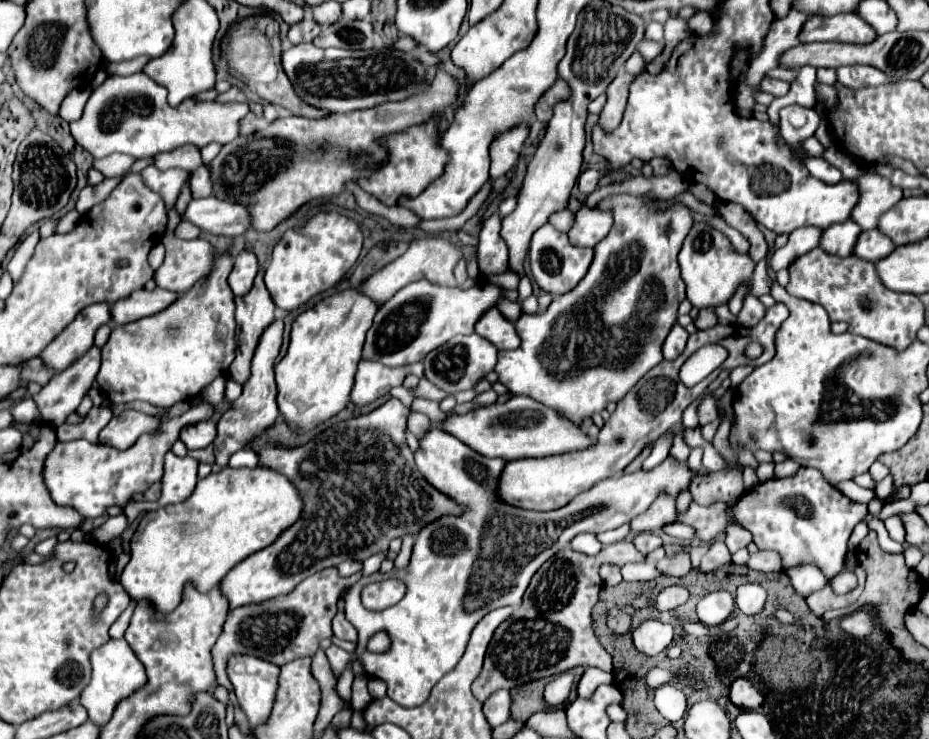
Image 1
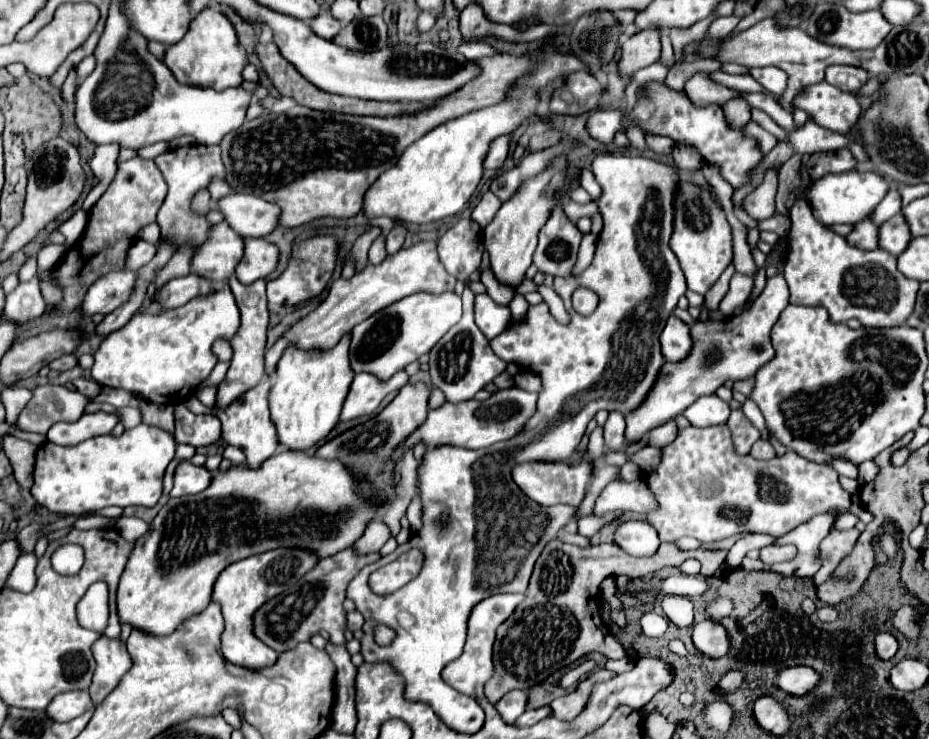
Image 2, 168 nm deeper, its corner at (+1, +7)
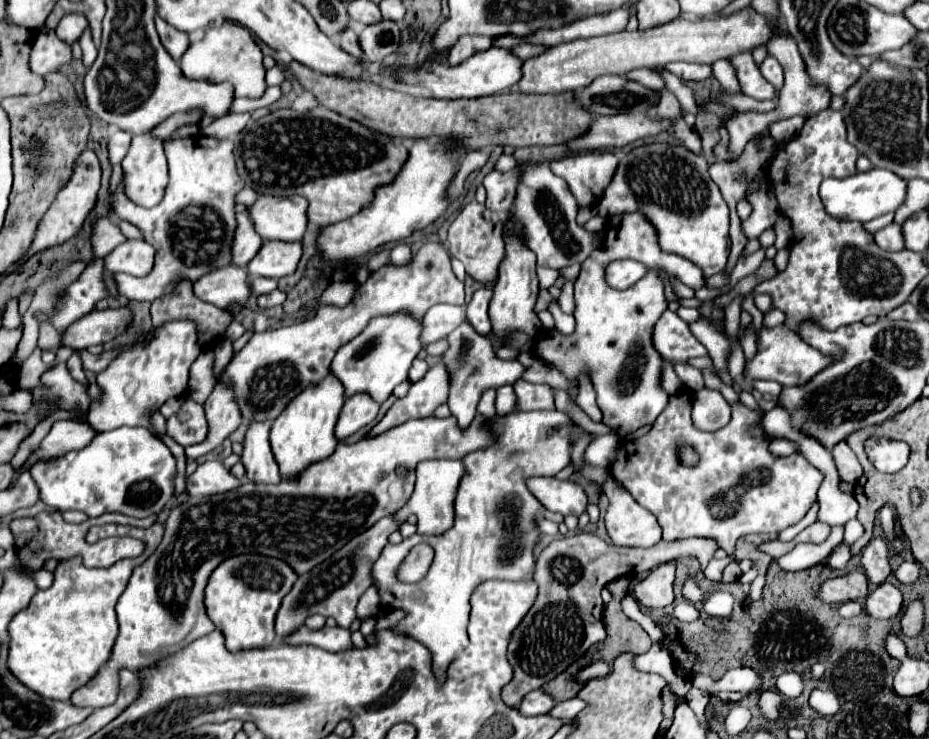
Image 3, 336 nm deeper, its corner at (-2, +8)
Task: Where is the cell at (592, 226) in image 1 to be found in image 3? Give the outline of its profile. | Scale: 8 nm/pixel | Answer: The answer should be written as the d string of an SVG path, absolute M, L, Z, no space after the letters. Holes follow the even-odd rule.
M570 279L570 281L564 283L562 293L560 293L560 297L558 297L558 303L560 303L560 307L562 307L566 313L572 313L572 311L574 311L574 295L572 295L572 291L574 291L574 281Z

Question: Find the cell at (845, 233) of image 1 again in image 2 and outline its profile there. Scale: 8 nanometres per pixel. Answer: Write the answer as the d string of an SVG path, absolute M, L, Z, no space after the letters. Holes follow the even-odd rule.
M861 220L855 224L855 230L847 236L849 244L863 250L877 250L877 226L871 220Z

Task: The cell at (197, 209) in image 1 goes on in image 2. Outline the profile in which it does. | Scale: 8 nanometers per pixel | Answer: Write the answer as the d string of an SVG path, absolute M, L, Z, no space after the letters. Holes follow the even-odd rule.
M231 194L219 200L219 210L243 238L263 238L279 226L281 208L251 194Z

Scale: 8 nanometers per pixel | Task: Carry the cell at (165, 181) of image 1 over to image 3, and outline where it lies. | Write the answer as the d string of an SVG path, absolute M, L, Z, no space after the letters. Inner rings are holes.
M192 135L178 141L164 143L168 157L170 181L164 201L158 207L144 209L128 203L120 187L112 199L116 203L118 219L134 223L148 243L156 247L156 261L146 277L130 277L114 273L118 293L130 301L154 301L170 293L180 279L196 281L200 275L230 265L230 245L236 229L234 195L244 187L236 175L230 139L216 139L208 135Z

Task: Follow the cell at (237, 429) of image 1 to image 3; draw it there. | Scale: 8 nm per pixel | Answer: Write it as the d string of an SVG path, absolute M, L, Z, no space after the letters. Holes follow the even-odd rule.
M252 421L244 435L242 463L246 467L246 477L256 483L280 483L280 469L270 449L270 423Z

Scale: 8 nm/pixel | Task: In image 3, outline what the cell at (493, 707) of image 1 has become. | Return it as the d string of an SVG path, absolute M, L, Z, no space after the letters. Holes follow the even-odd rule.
M536 689L532 693L526 693L518 705L518 711L526 717L532 717L532 715L544 715L548 713L550 709L554 707L554 701L550 695L544 695L542 689Z

